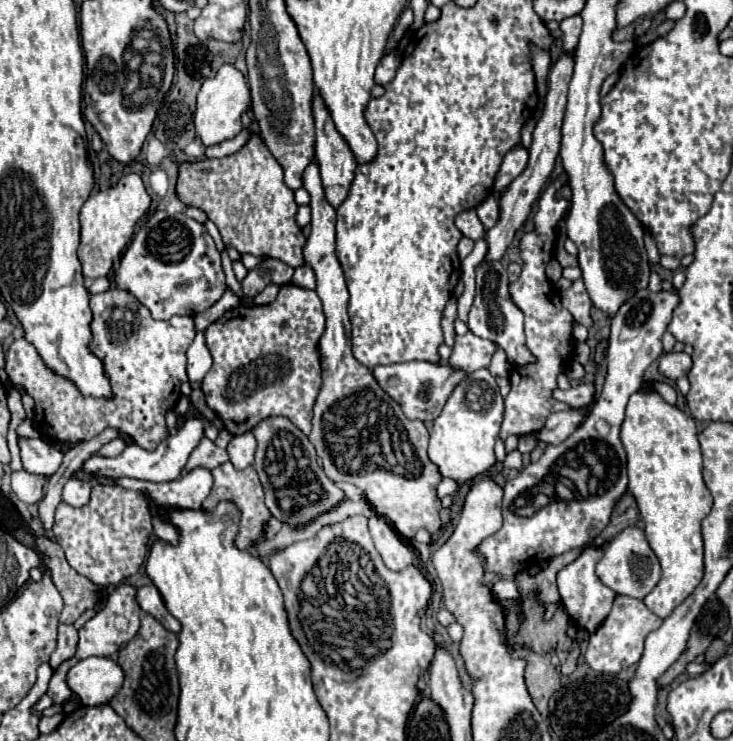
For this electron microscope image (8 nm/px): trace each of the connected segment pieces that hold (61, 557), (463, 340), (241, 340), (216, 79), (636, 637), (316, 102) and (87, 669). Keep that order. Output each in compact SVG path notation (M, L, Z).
M39 536L37 548L43 556L47 570L51 572L51 580L53 580L55 588L59 590L59 594L65 602L63 612L61 612L61 622L73 624L85 610L95 606L95 602L101 594L101 586L97 586L91 580L87 580L85 576L77 574L69 566L61 546L53 538Z
M467 332L465 336L455 336L451 356L447 360L439 360L439 364L471 374L479 368L487 368L493 352L495 352L495 344L491 340L483 340Z
M285 284L279 290L275 302L267 306L237 306L225 312L217 322L213 322L207 330L207 348L213 356L213 366L201 382L201 388L207 398L207 406L215 410L221 418L223 426L231 434L243 434L245 430L253 430L263 418L269 416L287 416L297 428L305 434L311 432L313 404L319 394L319 354L317 342L323 334L323 310L321 300L315 290L305 290L295 284Z
M223 64L219 72L213 78L209 78L197 94L197 112L195 112L197 136L205 146L213 146L223 140L235 138L241 132L241 114L247 112L249 108L251 108L251 90L247 78L233 64Z
M617 596L613 602L613 610L607 616L607 620L591 634L589 646L585 650L585 662L597 670L606 674L617 674L623 668L629 668L639 662L639 656L643 654L643 640L649 632L657 630L661 626L661 618L655 616L641 600L629 598L629 596Z
M319 94L313 96L313 118L315 118L315 134L317 134L315 136L315 158L319 162L319 174L321 174L325 198L333 208L337 208L347 198L347 188L351 186L357 162L355 162L355 156L353 156L351 148L347 146L345 138L337 132L333 120L331 120L331 114Z
M85 658L67 672L67 686L85 706L101 706L119 692L123 670L111 658Z

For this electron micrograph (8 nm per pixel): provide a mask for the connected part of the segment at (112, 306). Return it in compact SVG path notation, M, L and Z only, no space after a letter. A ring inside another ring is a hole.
M109 288L107 292L93 294L91 310L91 348L95 348L107 364L107 376L111 380L115 400L83 400L75 384L59 380L59 376L39 360L35 348L31 348L23 338L15 340L9 348L9 364L5 364L9 380L35 400L33 422L43 436L79 444L111 426L119 428L121 434L127 434L135 444L155 448L159 440L167 438L165 412L177 404L181 396L179 386L187 380L185 352L195 338L193 316L173 316L165 322L153 320L151 312L131 292L121 288Z

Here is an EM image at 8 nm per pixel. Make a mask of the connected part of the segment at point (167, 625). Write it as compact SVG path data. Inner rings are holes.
M147 584L147 586L137 588L135 598L137 598L141 610L147 612L147 614L151 614L159 624L163 624L165 630L175 632L175 634L181 630L181 624L167 612L167 608L163 604L163 598L159 596L159 590L153 584Z

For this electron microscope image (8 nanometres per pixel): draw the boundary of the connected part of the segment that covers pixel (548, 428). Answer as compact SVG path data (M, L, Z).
M565 410L565 412L555 412L547 418L543 430L537 432L537 442L545 442L547 446L561 444L571 436L571 432L577 430L579 422L583 420L583 414L579 410Z

